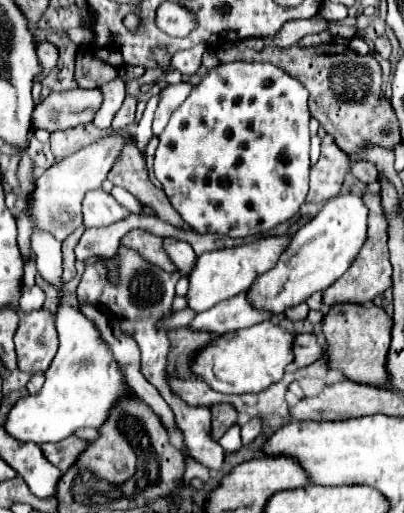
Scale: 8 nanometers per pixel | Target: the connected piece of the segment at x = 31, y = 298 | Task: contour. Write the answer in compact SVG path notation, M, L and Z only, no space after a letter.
M35 285L33 289L27 289L23 287L21 291L21 299L19 299L19 309L23 313L31 313L31 311L37 311L45 301L45 293Z

